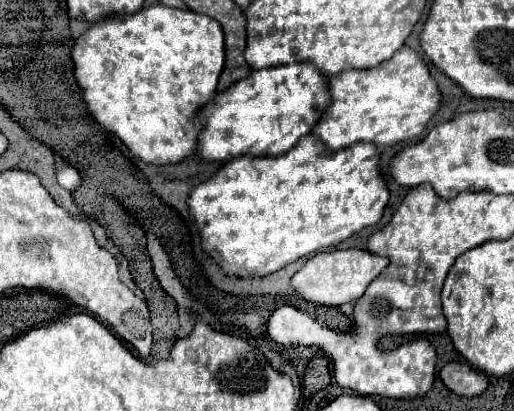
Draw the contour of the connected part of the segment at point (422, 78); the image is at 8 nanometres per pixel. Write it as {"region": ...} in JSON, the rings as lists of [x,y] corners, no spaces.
{"region":[[[406,46],[400,48],[388,62],[382,62],[380,66],[366,68],[366,70],[346,70],[342,74],[332,76],[328,80],[328,92],[330,92],[332,102],[322,114],[322,118],[318,120],[318,124],[312,128],[312,136],[320,138],[322,146],[332,152],[348,148],[356,142],[370,142],[370,144],[384,148],[384,146],[412,140],[424,132],[430,116],[436,114],[438,104],[440,104],[440,92],[426,64],[414,50]]]}

